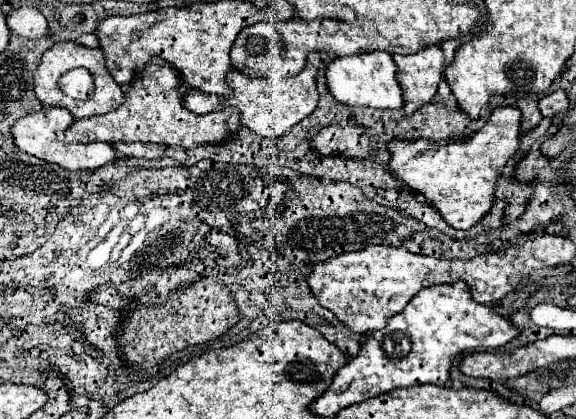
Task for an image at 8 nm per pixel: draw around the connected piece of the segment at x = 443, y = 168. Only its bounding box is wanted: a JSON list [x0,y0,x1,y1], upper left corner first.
[389,107,521,229]

